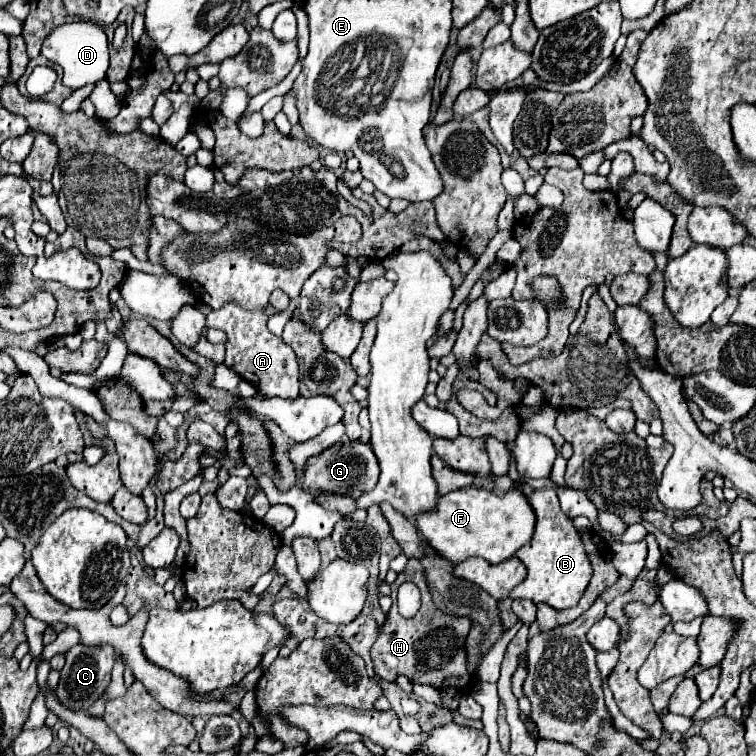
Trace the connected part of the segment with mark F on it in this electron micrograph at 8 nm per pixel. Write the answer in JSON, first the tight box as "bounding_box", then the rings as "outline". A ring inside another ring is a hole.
{"bounding_box":[417,488,535,564],"outline":[[[459,488],[439,498],[439,510],[435,510],[435,514],[421,514],[417,528],[433,550],[455,564],[469,556],[481,556],[491,564],[499,564],[515,556],[515,552],[533,538],[535,520],[527,496],[517,488],[501,496],[485,488],[477,488],[475,494],[467,488]]]}

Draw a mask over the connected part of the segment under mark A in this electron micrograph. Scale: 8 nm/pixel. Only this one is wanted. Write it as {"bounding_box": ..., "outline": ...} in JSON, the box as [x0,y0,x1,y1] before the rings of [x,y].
{"bounding_box":[207,304,299,398],"outline":[[[227,304],[221,310],[211,310],[207,314],[207,326],[221,328],[227,334],[229,354],[225,358],[225,364],[231,370],[235,370],[243,380],[257,384],[257,388],[263,392],[265,398],[271,398],[271,396],[293,398],[295,394],[299,394],[297,358],[293,350],[283,342],[283,338],[267,330],[267,316],[263,314],[263,308],[247,312],[239,306]]]}

